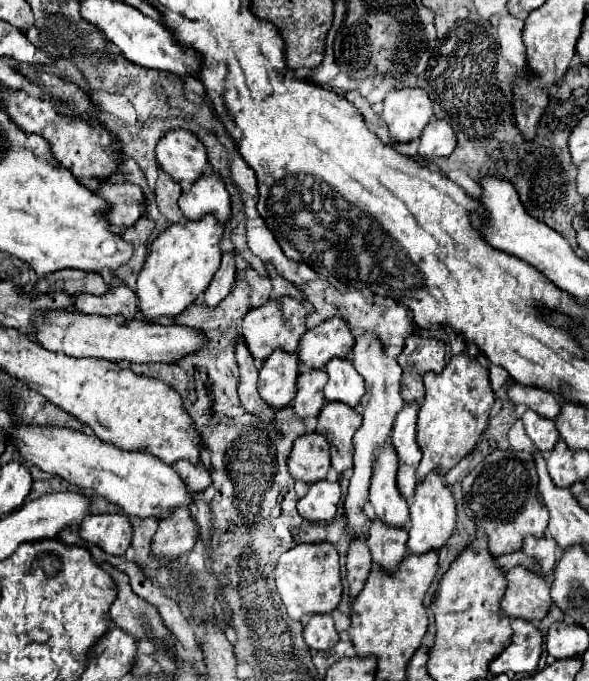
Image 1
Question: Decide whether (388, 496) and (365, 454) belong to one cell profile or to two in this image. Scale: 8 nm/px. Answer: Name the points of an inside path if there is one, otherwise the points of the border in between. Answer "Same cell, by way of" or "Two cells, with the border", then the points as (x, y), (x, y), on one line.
Two cells, with the border (369, 500), (370, 484), (377, 460), (377, 451), (389, 443)

